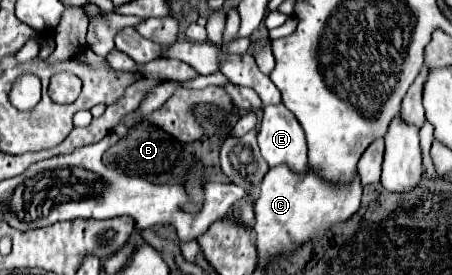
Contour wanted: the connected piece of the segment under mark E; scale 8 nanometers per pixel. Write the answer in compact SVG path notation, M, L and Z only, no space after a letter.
M281 103L281 105L267 105L263 109L263 119L261 119L261 131L257 135L261 155L269 163L269 167L275 165L287 165L293 173L305 173L307 171L307 143L305 143L305 133L295 115Z

